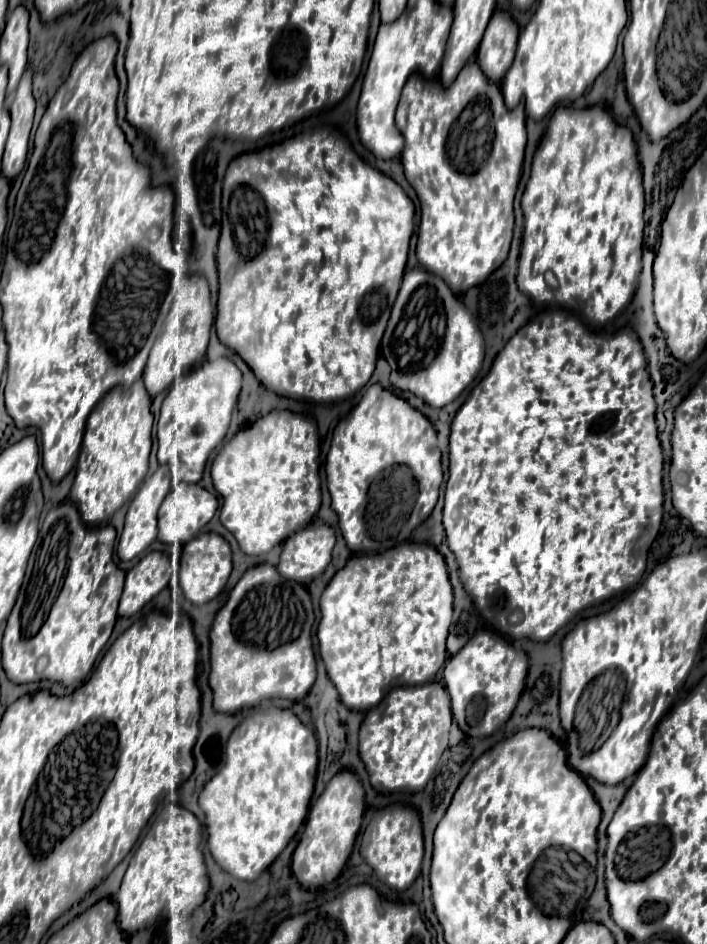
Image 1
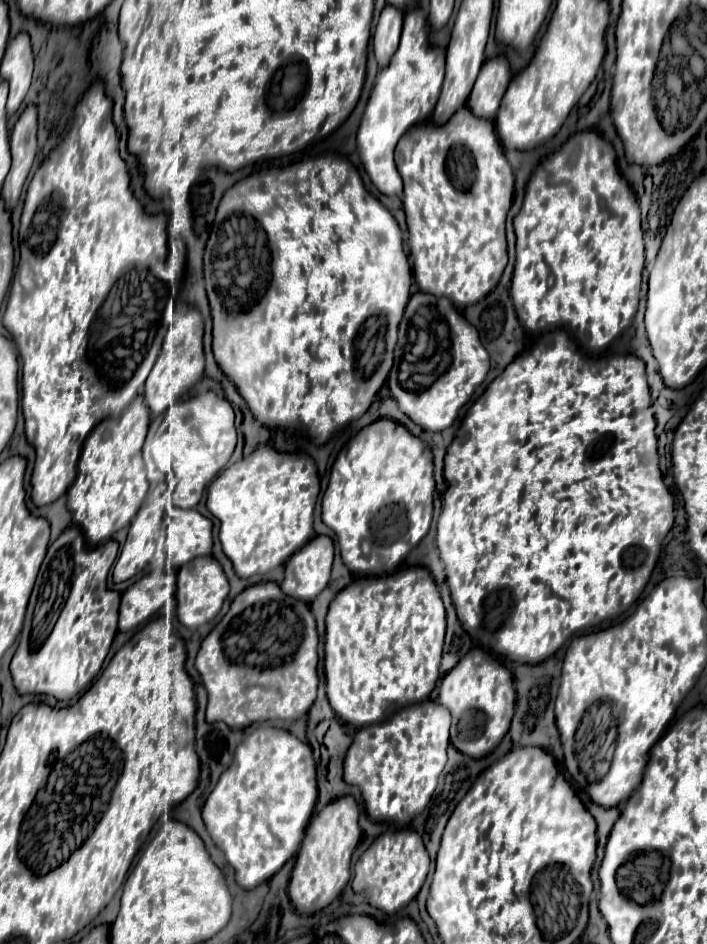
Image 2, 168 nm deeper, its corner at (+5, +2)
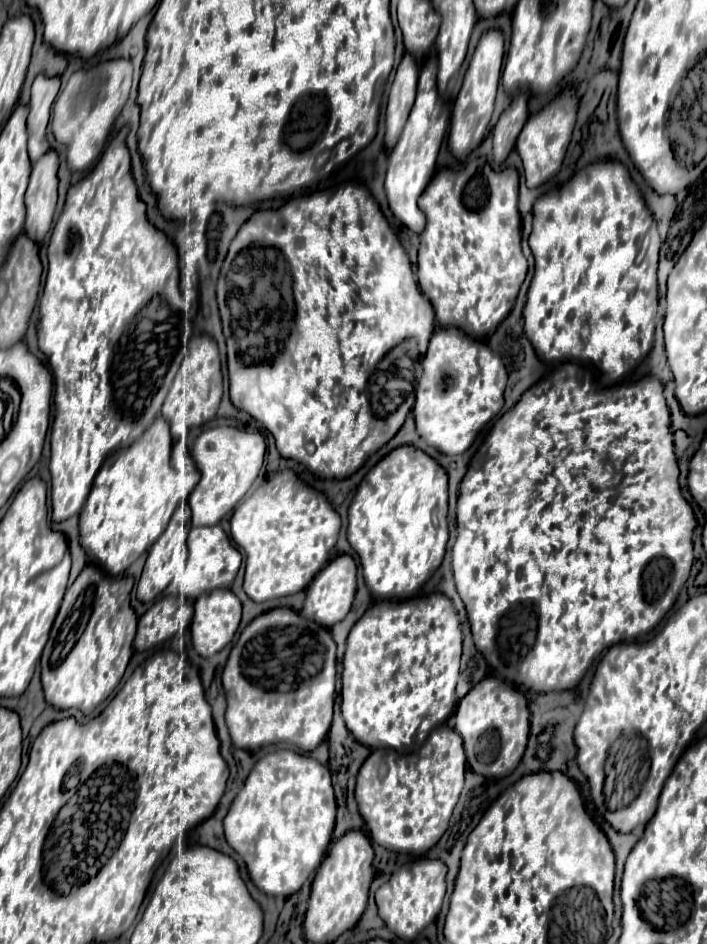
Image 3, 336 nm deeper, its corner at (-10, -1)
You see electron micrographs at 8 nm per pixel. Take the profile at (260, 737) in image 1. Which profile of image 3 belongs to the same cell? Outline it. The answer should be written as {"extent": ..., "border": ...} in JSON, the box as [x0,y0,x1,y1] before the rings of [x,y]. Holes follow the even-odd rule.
{"extent":[225,750,335,896],"border":[[[293,750],[265,754],[249,772],[225,816],[225,838],[245,860],[253,884],[269,896],[291,896],[321,864],[335,824],[329,768]]]}

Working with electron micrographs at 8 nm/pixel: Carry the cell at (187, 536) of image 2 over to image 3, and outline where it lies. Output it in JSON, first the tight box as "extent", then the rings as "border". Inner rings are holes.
{"extent":[177,526,241,600],"border":[[[193,526],[187,538],[187,564],[183,576],[179,576],[177,594],[189,600],[195,600],[199,594],[215,590],[215,588],[229,588],[235,580],[235,574],[241,566],[241,554],[231,544],[227,534],[221,526]]]}

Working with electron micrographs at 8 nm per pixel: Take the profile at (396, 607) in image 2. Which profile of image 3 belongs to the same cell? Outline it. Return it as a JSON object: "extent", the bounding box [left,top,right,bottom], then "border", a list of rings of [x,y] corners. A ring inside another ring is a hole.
{"extent":[341,594,463,750],"border":[[[429,594],[429,596],[417,596],[417,598],[409,598],[409,600],[401,600],[401,602],[375,602],[351,628],[349,638],[347,638],[347,650],[345,650],[345,658],[343,658],[343,672],[341,672],[341,712],[343,712],[343,720],[349,728],[349,732],[353,734],[353,738],[359,744],[365,744],[369,748],[395,748],[395,750],[417,750],[427,734],[437,726],[443,724],[449,714],[455,708],[457,696],[455,696],[455,686],[457,686],[457,678],[459,678],[459,658],[461,658],[461,642],[463,642],[463,634],[461,634],[461,624],[459,624],[459,616],[457,610],[453,608],[451,600],[445,594]]]}

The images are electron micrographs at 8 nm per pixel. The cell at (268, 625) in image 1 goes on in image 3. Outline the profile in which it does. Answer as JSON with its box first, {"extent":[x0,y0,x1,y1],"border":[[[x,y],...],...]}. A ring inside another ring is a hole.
{"extent":[223,608,337,750],"border":[[[273,608],[253,618],[237,636],[223,668],[223,690],[227,696],[225,724],[233,746],[257,750],[273,742],[291,742],[301,750],[313,750],[331,726],[335,702],[337,656],[331,632],[317,622],[303,618],[293,608]]]}

